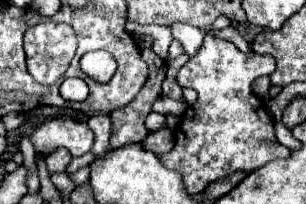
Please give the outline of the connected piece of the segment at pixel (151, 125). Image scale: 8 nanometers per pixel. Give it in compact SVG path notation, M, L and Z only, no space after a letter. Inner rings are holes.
M152 112L145 119L145 126L149 131L156 132L160 130L165 123L165 116L157 112Z

